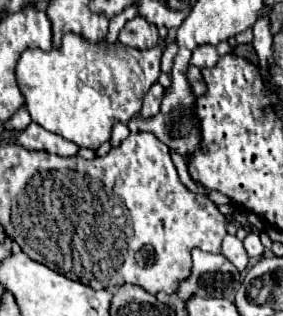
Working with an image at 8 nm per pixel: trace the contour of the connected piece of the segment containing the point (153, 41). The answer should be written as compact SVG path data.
M135 16L119 32L119 42L137 50L149 50L159 44L159 32L155 24L147 22L143 16Z

